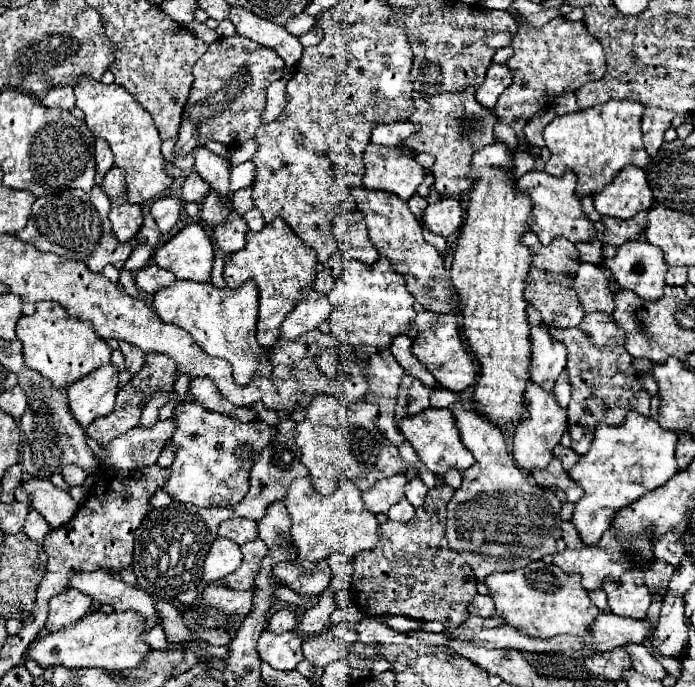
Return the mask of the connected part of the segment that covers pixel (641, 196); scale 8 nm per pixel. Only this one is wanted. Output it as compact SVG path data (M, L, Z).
M626 166L616 174L612 184L594 194L594 208L602 216L632 218L640 210L654 204L652 190L646 180L646 172L638 166Z

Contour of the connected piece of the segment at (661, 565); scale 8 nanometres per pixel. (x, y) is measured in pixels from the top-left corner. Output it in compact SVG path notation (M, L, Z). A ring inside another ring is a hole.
M664 560L652 562L650 568L646 568L646 584L650 592L664 592L668 588L670 574L674 572L674 566L670 566Z

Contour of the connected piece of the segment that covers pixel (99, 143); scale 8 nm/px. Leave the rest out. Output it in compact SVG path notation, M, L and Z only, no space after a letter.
M96 138L96 168L98 168L98 180L104 178L104 174L114 166L112 162L112 150L108 146L108 142L104 142L104 138Z

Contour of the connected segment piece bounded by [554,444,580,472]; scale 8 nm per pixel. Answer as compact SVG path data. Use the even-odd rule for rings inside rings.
M558 444L558 446L554 448L554 456L562 462L562 466L564 466L566 472L568 472L568 470L578 462L578 458L580 458L572 448L564 448L562 444Z

